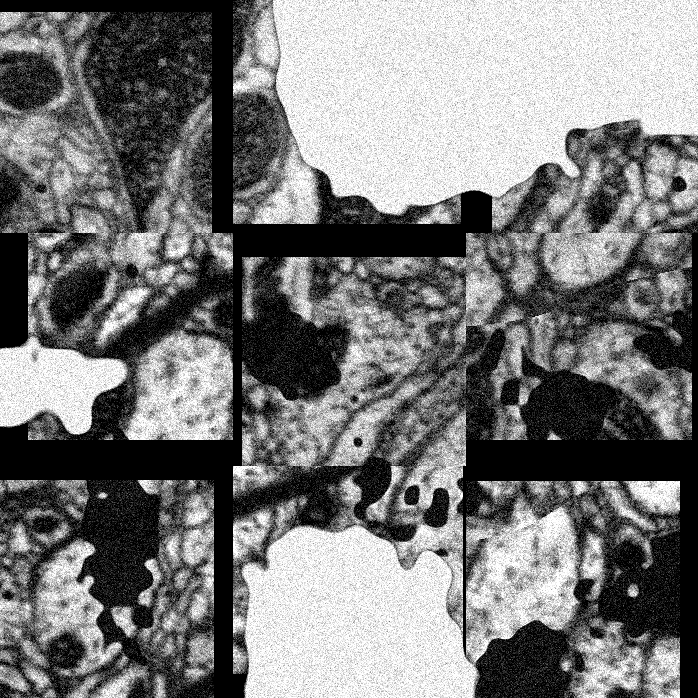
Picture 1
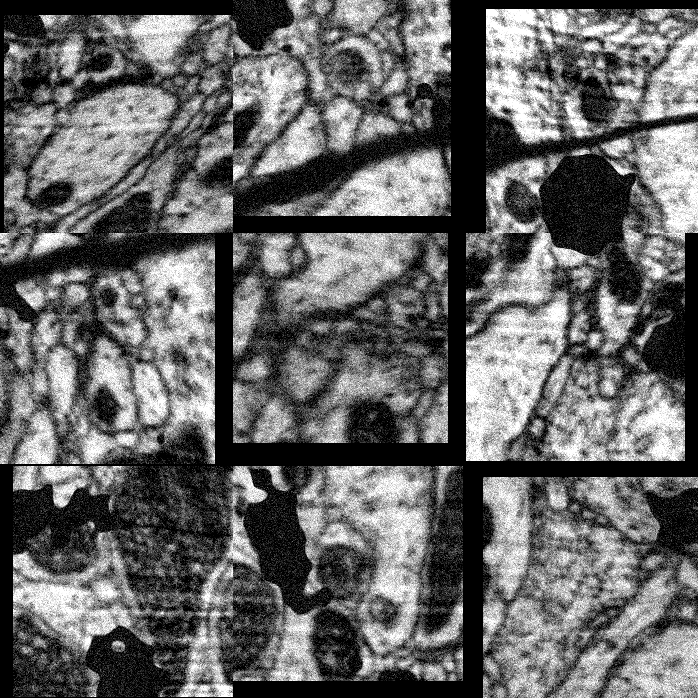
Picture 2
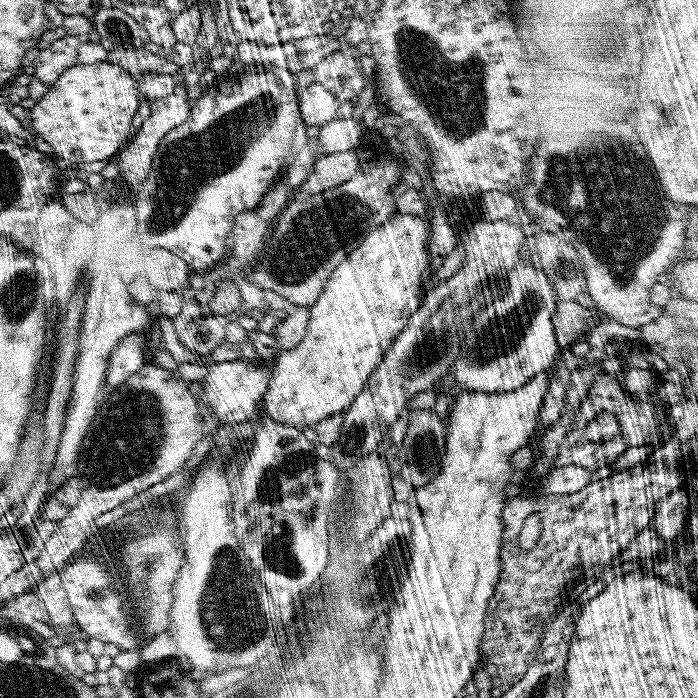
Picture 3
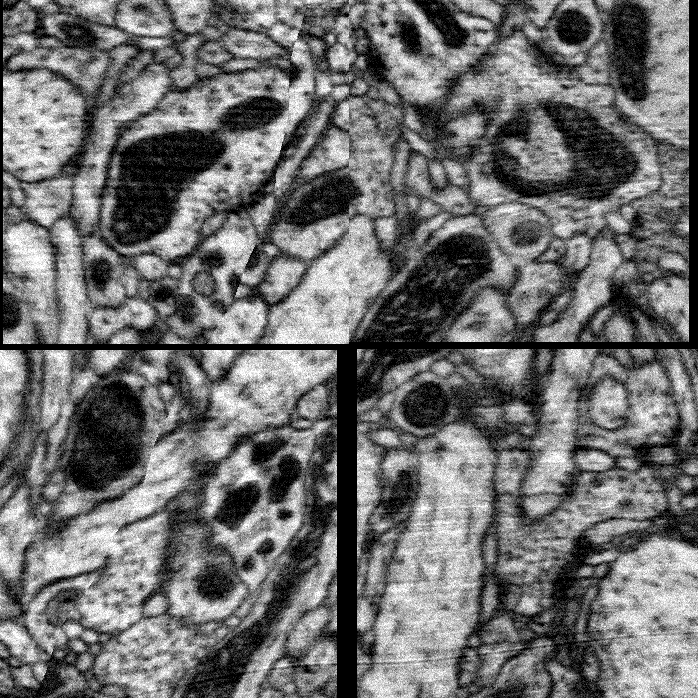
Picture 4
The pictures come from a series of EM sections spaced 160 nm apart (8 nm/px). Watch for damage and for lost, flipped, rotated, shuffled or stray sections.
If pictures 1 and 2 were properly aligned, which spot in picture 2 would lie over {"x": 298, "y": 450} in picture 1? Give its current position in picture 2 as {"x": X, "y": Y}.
{"x": 515, "y": 697}

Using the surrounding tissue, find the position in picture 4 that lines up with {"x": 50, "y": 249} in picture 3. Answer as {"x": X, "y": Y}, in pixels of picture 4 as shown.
{"x": 26, "y": 277}

